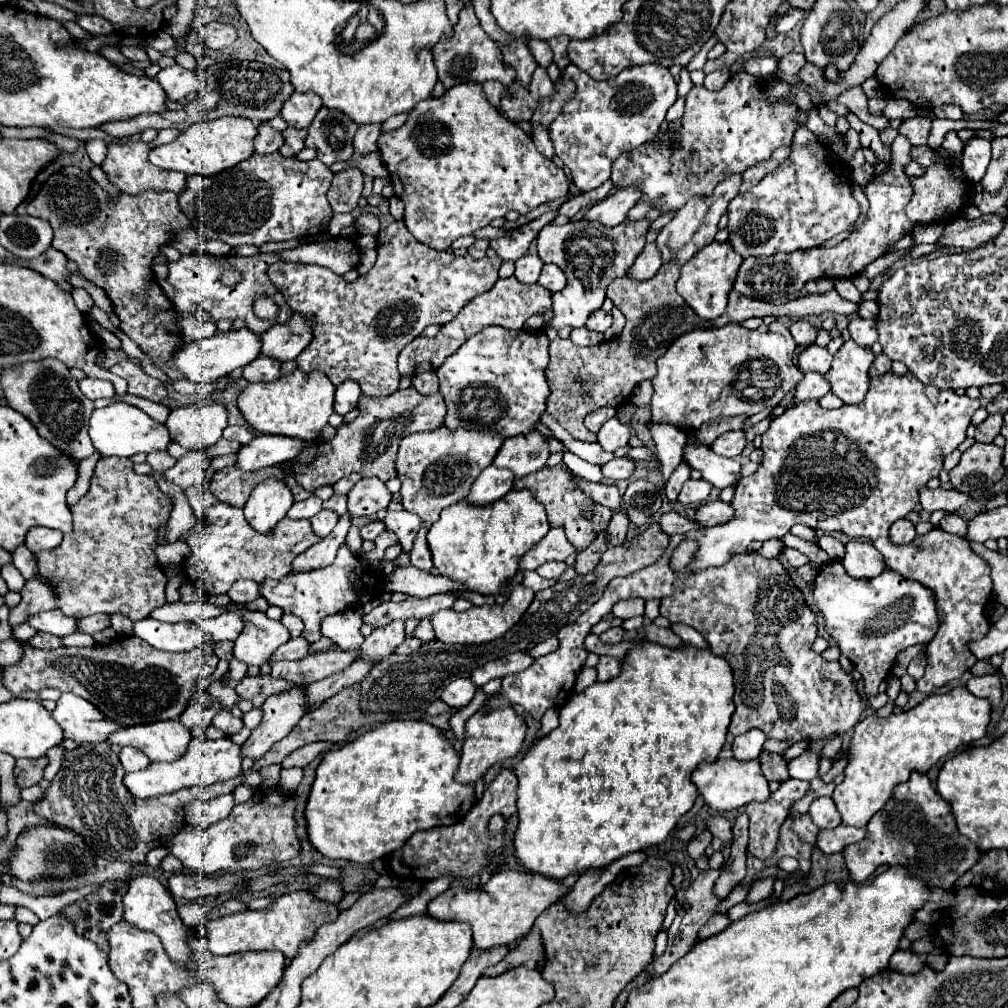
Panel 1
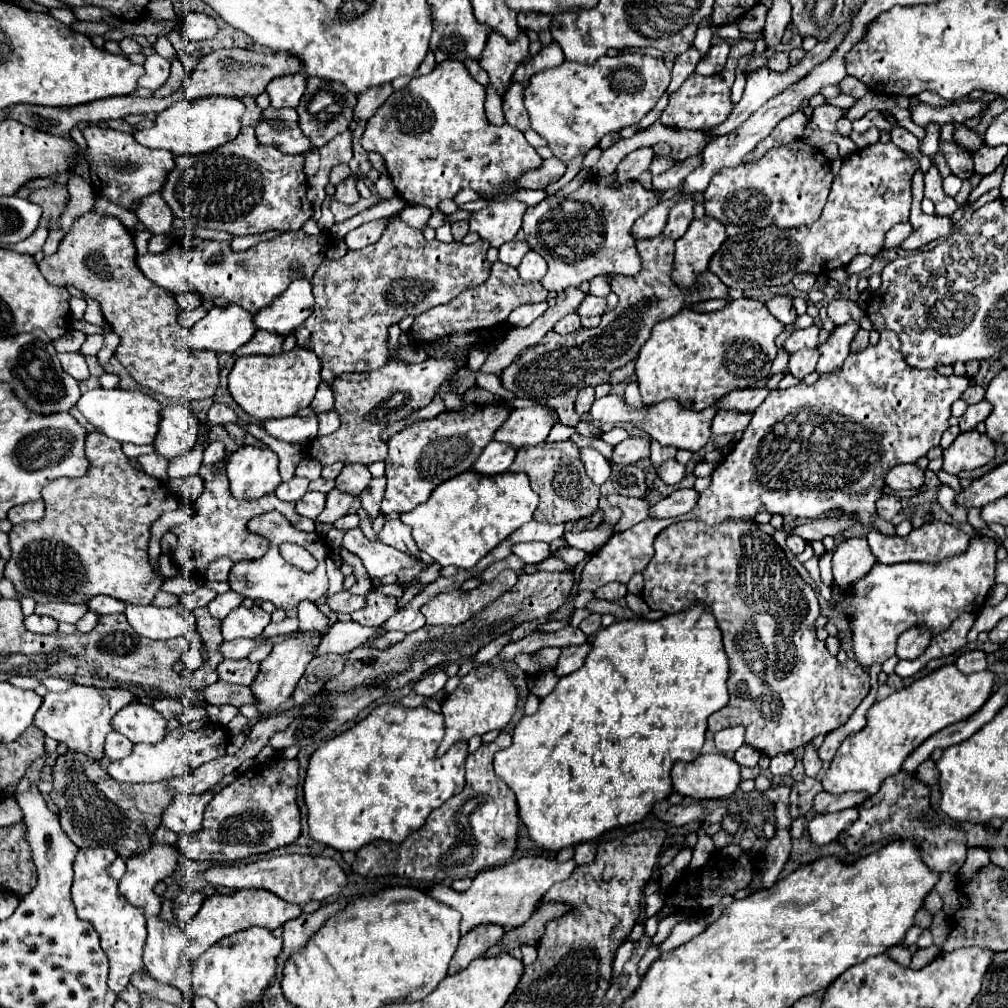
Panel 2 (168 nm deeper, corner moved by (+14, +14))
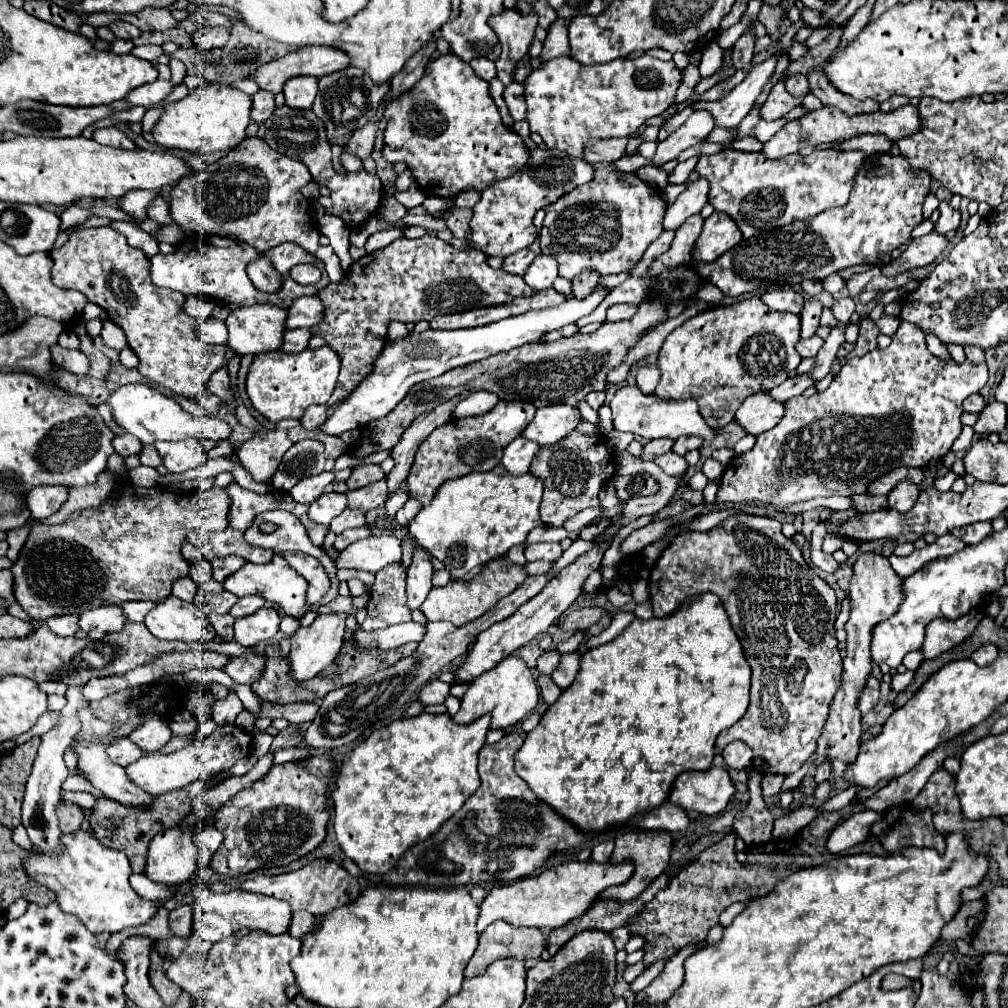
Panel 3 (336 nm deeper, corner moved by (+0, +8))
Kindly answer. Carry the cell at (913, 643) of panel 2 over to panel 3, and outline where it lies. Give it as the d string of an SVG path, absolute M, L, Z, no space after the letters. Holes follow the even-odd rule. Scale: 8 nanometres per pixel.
M976 607L974 611L968 611L956 621L946 621L946 619L934 619L926 627L926 639L922 645L922 653L926 659L934 659L940 653L960 645L964 639L972 635L980 619L984 617L984 607Z

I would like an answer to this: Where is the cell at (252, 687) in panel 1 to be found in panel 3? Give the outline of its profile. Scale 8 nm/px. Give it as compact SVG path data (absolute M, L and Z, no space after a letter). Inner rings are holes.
M246 651L244 655L230 657L230 663L224 667L224 671L238 683L252 685L262 677L264 671L264 657L254 651Z

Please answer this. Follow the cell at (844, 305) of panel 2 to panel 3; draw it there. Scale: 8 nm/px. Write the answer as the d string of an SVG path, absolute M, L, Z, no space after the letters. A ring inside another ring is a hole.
M840 297L832 303L832 315L840 321L840 323L848 323L850 315L854 313L854 301L850 297Z

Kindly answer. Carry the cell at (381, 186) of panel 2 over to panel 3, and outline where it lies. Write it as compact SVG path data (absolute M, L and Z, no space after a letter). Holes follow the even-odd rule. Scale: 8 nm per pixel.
M416 182L406 191L396 191L394 196L408 209L422 205L426 199L426 194L420 189L420 186Z

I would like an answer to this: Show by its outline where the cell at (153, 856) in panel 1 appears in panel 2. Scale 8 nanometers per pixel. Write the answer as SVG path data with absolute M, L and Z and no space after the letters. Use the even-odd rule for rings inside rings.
M206 791L200 795L188 795L188 793L178 793L168 805L168 809L162 815L162 825L180 837L188 833L196 833L202 827L202 815L206 805L212 801L214 793Z

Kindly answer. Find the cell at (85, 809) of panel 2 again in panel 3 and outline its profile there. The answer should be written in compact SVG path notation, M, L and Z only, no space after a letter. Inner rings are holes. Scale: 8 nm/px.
M198 781L198 783L190 783L190 787L180 789L180 791L172 791L160 797L154 797L152 807L124 807L112 799L98 799L96 801L96 811L90 813L90 827L92 833L96 835L96 839L116 851L126 853L132 873L144 873L146 869L146 855L148 855L148 843L150 839L168 829L178 825L190 811L192 811L192 803L198 795L202 795L202 785L206 785L206 781Z

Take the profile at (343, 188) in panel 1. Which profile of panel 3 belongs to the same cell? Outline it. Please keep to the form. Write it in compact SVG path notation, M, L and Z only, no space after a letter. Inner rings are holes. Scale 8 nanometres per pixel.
M366 123L364 127L356 129L350 135L350 141L344 147L344 151L348 151L350 155L356 155L358 159L370 157L372 145L374 145L374 137L376 137L376 129L378 129L378 123Z

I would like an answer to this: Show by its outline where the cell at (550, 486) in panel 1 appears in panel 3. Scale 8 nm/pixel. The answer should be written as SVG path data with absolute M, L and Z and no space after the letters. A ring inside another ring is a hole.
M570 431L562 443L542 447L532 461L530 473L544 481L544 499L540 503L540 519L544 525L562 527L562 523L586 507L598 505L602 485L616 473L616 457L598 435Z

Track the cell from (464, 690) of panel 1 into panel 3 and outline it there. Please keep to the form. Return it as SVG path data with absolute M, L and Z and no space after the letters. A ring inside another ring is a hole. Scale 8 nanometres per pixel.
M432 679L430 683L426 683L418 695L418 701L422 705L434 705L434 703L444 703L444 699L450 693L450 683Z

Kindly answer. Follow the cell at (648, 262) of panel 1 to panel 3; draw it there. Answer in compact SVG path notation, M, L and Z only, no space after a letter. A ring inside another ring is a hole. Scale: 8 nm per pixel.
M706 179L698 181L686 181L686 189L680 193L680 197L668 205L668 211L664 215L664 229L678 229L690 215L700 213L700 209L708 201L708 183Z

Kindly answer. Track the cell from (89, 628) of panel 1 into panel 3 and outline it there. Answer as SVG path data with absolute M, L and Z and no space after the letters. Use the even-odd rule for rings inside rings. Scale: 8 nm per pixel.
M122 603L120 605L128 617L128 621L134 621L134 623L144 623L144 617L148 611L152 611L156 607L156 603Z

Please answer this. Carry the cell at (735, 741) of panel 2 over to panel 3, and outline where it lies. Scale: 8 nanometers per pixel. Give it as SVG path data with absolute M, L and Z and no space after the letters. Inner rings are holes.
M734 741L730 743L724 751L722 751L722 757L726 761L726 767L728 769L746 769L752 765L752 751L746 743L742 741Z

